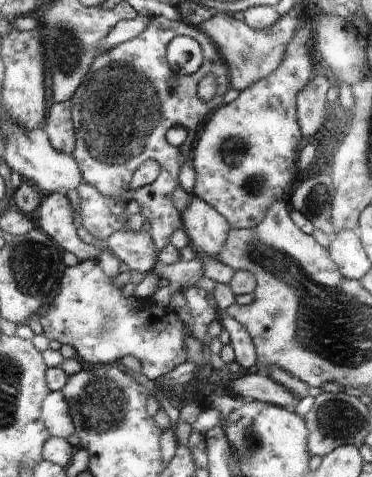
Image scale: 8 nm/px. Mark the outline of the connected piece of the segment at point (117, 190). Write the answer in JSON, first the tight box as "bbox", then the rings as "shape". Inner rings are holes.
{"bbox":[72,16,229,253],"shape":[[[153,16],[150,18],[145,30],[137,38],[122,42],[110,48],[107,52],[101,53],[95,58],[91,68],[93,70],[89,70],[89,78],[85,78],[85,86],[80,86],[77,89],[76,96],[72,98],[74,102],[74,122],[76,123],[77,131],[75,158],[80,165],[85,183],[95,186],[103,196],[115,198],[119,198],[121,194],[129,192],[125,188],[131,182],[131,174],[145,160],[154,160],[159,163],[161,172],[153,181],[153,184],[151,184],[151,196],[147,192],[147,198],[143,196],[143,198],[137,200],[141,207],[140,213],[151,224],[152,231],[150,235],[152,236],[155,250],[159,253],[165,246],[170,244],[169,236],[175,230],[183,230],[179,212],[171,204],[171,192],[177,186],[177,174],[181,174],[181,170],[185,166],[185,160],[191,158],[191,148],[193,148],[193,140],[195,140],[195,128],[199,128],[199,124],[207,118],[207,114],[217,110],[221,106],[221,102],[223,102],[223,94],[227,92],[227,86],[229,86],[227,64],[219,56],[219,50],[217,50],[215,42],[207,34],[202,36],[198,26],[191,25],[189,22],[183,23],[161,16]],[[176,35],[188,35],[198,38],[203,50],[203,64],[201,64],[201,68],[195,74],[187,76],[175,74],[167,62],[167,45]],[[207,74],[215,76],[215,80],[217,80],[217,94],[215,94],[213,100],[203,102],[197,96],[197,88],[201,78],[205,78]],[[175,126],[181,126],[187,131],[187,138],[180,146],[169,144],[167,138],[165,138],[167,131]]]}

